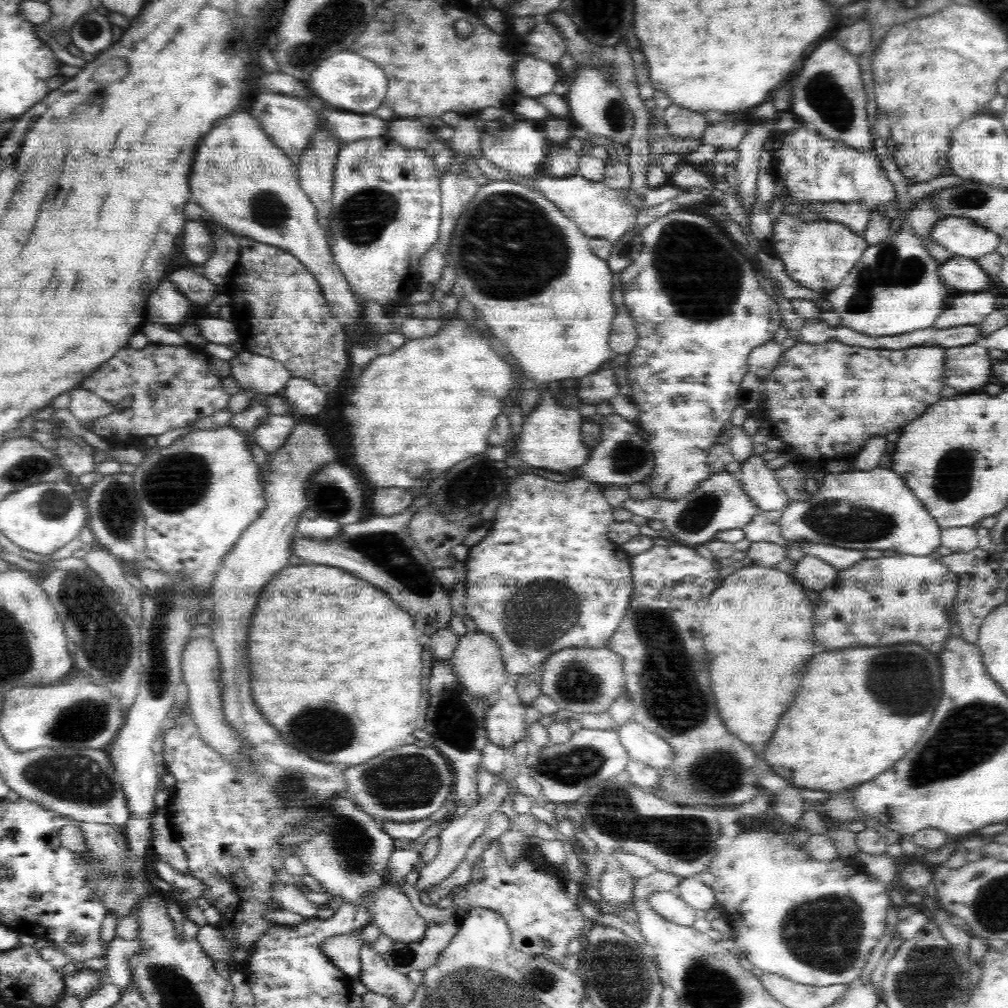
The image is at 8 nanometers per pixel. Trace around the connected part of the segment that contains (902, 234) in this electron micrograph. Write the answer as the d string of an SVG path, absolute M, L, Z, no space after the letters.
M907 217L903 218L902 229L874 246L868 245L860 262L846 275L846 278L825 297L832 303L832 310L838 313L841 324L870 336L892 336L907 332L930 328L936 319L944 312L946 300L956 294L954 290L942 281L938 269L941 263L936 261L926 249L928 240L914 235L906 225Z

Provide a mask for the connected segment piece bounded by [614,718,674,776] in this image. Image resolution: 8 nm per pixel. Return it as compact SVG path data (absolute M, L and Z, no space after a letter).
M634 718L624 723L621 728L616 726L614 730L620 735L622 746L630 758L656 767L660 776L671 767L674 758L671 746L660 736L646 730Z

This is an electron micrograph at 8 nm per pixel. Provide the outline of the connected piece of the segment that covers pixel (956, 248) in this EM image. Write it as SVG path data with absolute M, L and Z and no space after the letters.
M958 215L940 217L930 234L930 240L945 246L954 256L971 260L996 251L1000 239L994 231Z

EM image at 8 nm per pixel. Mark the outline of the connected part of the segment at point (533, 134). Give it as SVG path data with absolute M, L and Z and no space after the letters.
M526 120L511 121L511 128L496 133L483 133L481 137L481 155L490 160L509 174L534 177L536 170L540 170L548 152L547 136L536 129Z

